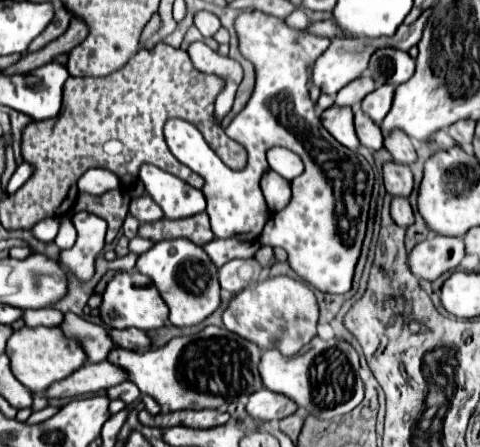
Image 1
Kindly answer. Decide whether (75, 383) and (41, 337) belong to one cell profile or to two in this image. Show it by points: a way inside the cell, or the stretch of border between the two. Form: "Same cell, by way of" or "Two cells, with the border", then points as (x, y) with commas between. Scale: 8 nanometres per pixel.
Two cells, with the border (44, 394), (51, 385), (54, 385), (54, 382), (67, 378), (85, 363)

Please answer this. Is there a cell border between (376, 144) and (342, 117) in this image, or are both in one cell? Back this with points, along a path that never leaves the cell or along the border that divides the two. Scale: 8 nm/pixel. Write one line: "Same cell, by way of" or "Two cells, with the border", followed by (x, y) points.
Two cells, with the border (351, 107), (354, 113), (355, 133), (356, 136), (358, 136), (361, 148)

